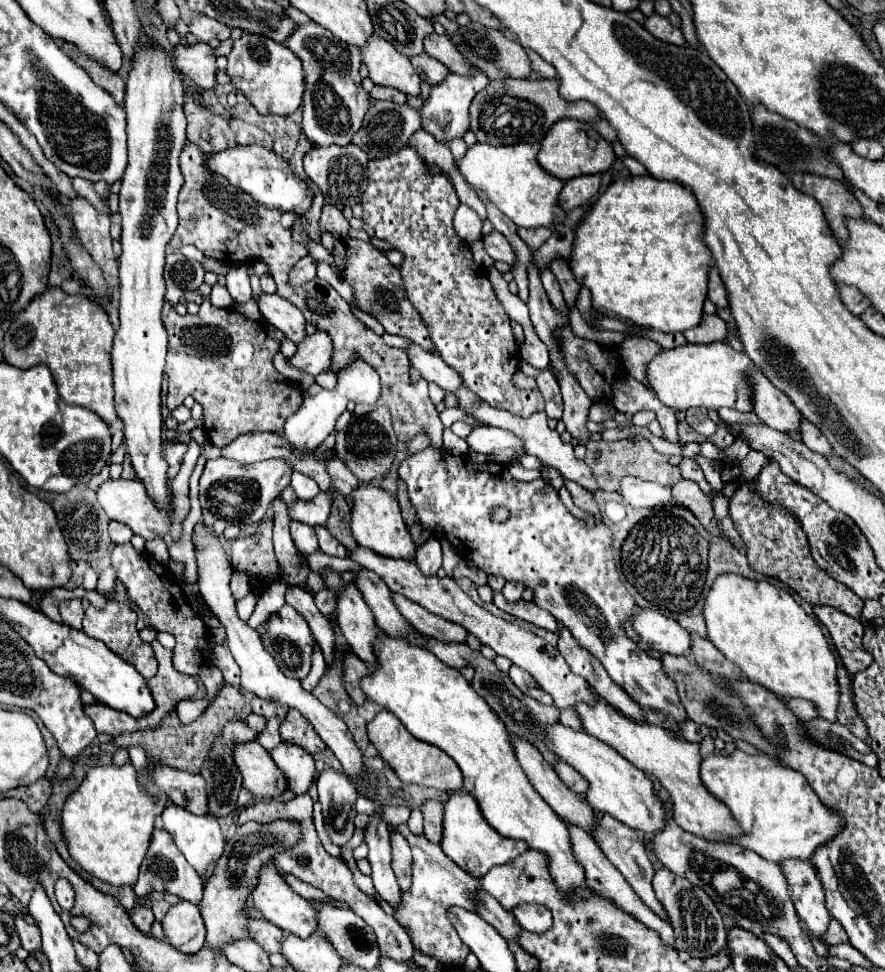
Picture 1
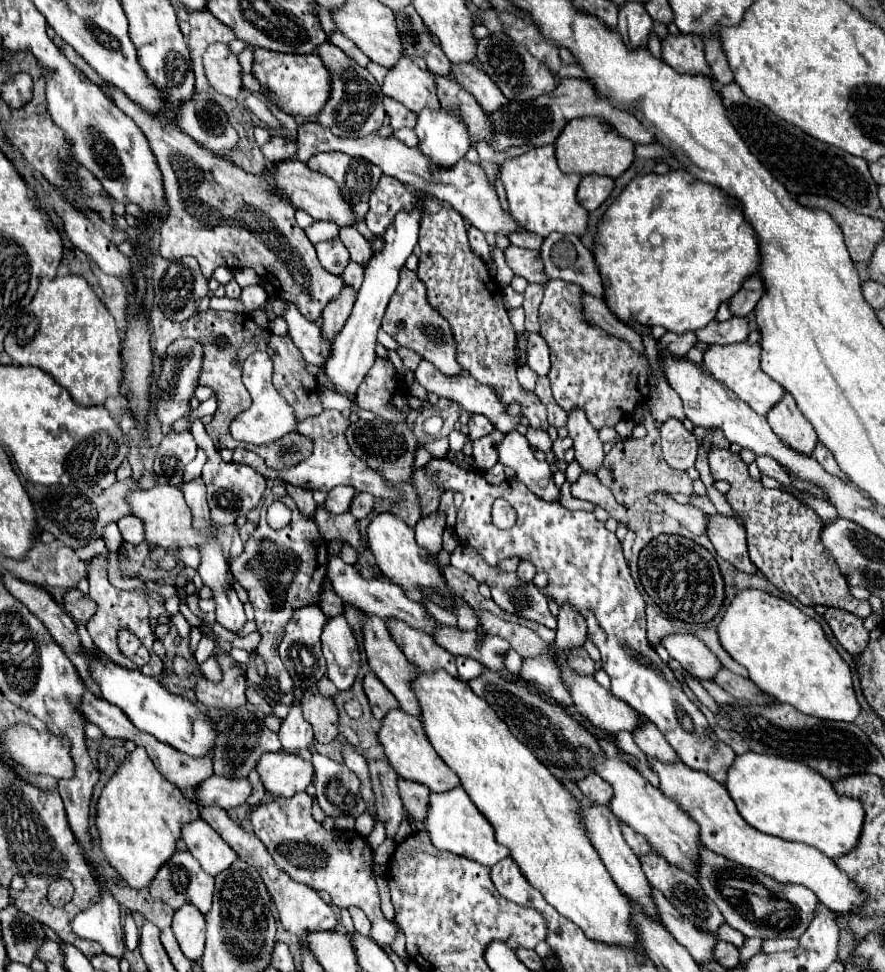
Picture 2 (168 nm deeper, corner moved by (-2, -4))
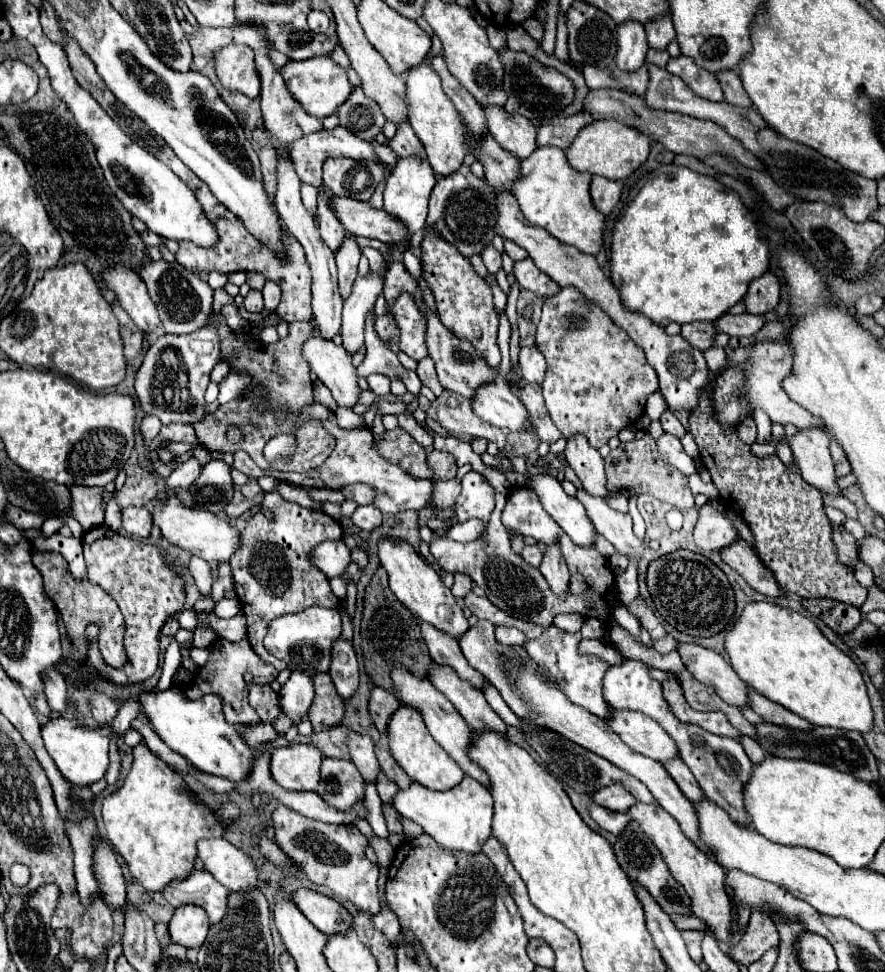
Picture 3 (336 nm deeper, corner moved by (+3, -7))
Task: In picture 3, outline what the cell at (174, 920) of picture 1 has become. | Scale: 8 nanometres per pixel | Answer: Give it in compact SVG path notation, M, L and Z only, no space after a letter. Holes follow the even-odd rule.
M186 904L176 908L170 924L168 924L170 936L174 942L186 946L186 948L200 948L206 940L206 934L210 930L210 920L204 908L198 908L194 904Z

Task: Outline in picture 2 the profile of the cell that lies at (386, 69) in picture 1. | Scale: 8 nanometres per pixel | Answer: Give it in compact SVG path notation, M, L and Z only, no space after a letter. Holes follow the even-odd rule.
M405 55L399 57L399 61L387 71L381 89L387 97L397 99L413 113L419 113L423 107L431 107L431 109L439 107L431 71L419 69Z

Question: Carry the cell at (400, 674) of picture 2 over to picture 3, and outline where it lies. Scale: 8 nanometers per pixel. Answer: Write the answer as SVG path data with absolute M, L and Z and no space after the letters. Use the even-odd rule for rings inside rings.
M394 668L394 684L396 684L396 692L400 696L400 702L402 704L410 704L410 706L414 706L414 708L418 708L422 712L424 722L426 722L426 728L430 730L432 738L460 764L460 768L468 776L472 776L474 780L478 780L480 784L484 784L488 788L488 784L490 784L488 774L478 764L474 764L470 760L470 756L468 756L468 750L472 746L472 730L462 720L462 716L458 716L458 710L450 704L450 700L446 700L446 696L440 690L436 690L432 686L432 682L418 680L416 676L410 676L408 672L402 672L402 668Z

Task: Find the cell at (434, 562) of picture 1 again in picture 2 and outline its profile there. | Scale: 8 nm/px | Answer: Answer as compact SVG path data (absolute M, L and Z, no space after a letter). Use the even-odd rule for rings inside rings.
M439 513L423 517L415 525L415 539L417 539L419 547L427 549L427 553L431 555L435 565L439 565L439 551L443 549L441 547L443 529L445 529L445 519Z

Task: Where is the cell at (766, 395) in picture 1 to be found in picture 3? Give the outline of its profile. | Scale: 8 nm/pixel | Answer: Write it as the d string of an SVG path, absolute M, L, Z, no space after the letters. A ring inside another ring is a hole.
M808 428L788 440L794 460L802 472L802 478L828 496L840 496L838 476L828 450L828 436L824 430Z

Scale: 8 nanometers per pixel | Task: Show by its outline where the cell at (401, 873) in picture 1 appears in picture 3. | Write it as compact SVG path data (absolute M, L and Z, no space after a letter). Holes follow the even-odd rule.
M348 732L348 740L346 740L346 746L348 746L348 752L350 752L350 758L352 762L356 764L356 768L360 770L360 774L364 776L364 780L376 780L378 776L378 760L376 760L376 754L374 754L374 742L370 736L366 734L358 734L358 732Z

